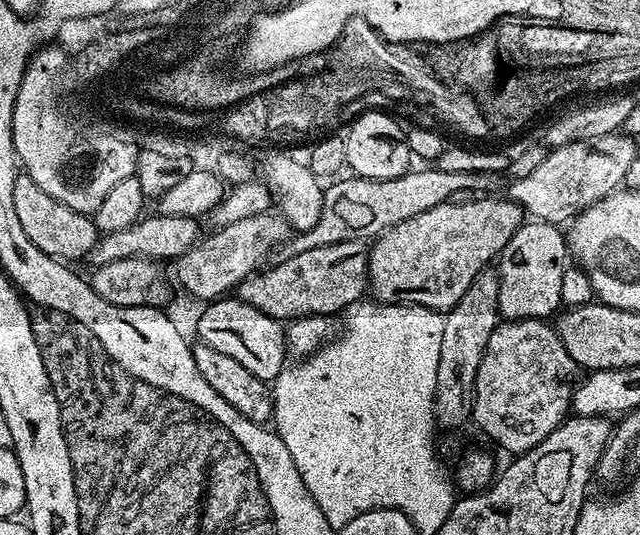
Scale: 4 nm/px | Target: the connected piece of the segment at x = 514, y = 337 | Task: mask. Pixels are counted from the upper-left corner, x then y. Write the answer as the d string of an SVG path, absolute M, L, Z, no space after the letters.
M541 318L499 321L488 340L484 360L480 360L480 372L476 372L473 425L478 425L496 445L503 446L510 456L526 454L566 421L571 413L576 385L574 373L576 367L572 356L568 356L568 348L564 348L557 329L549 321Z

